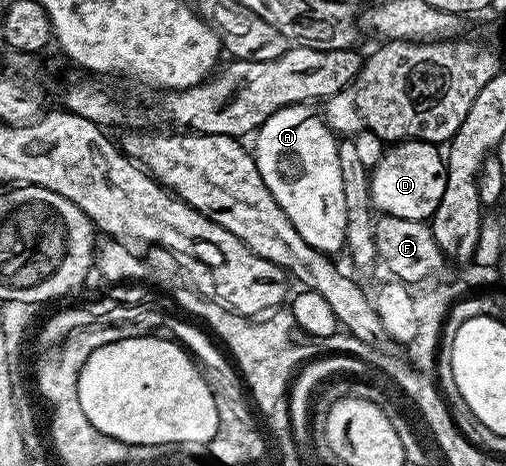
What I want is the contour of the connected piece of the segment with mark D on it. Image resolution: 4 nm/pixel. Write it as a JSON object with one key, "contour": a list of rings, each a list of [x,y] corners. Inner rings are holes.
{"contour":[[[403,140],[391,143],[383,151],[380,162],[369,173],[369,177],[370,202],[379,213],[429,221],[436,206],[440,206],[440,198],[444,198],[446,161],[435,145],[423,140]]]}

